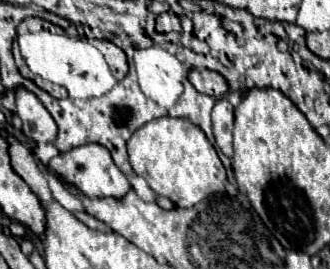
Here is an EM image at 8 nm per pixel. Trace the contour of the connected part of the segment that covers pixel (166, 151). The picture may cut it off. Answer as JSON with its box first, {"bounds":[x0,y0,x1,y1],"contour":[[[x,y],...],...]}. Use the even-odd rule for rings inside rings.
{"bounds":[127,117,227,207],"contour":[[[159,117],[137,129],[127,141],[129,163],[137,175],[145,177],[151,189],[169,197],[177,207],[193,207],[227,183],[225,167],[205,133],[183,117]]]}

